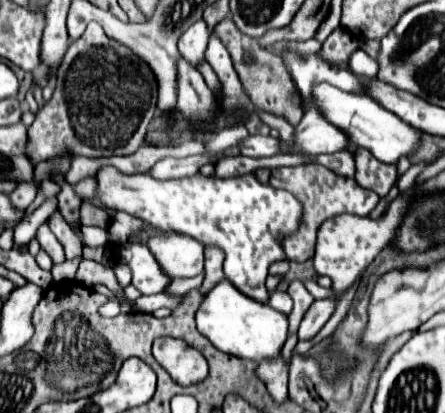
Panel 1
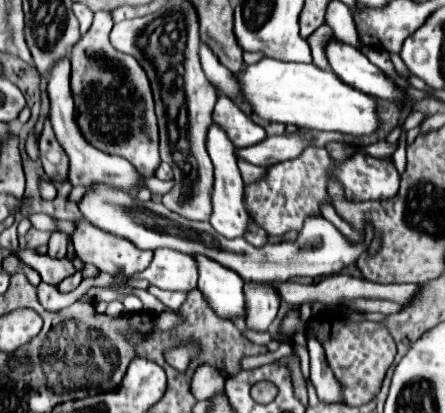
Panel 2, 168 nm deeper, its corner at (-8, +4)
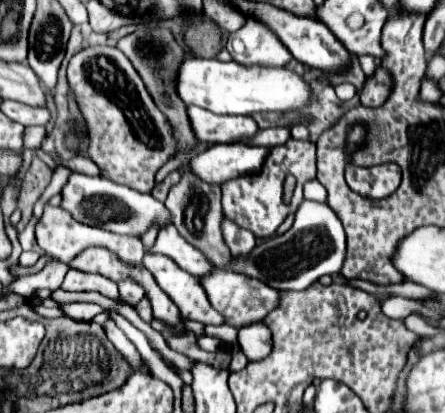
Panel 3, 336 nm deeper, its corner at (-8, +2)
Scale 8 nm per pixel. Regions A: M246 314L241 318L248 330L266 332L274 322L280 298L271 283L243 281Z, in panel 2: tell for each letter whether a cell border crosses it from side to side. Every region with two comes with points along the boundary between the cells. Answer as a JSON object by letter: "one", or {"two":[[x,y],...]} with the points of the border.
{"A":"one"}

